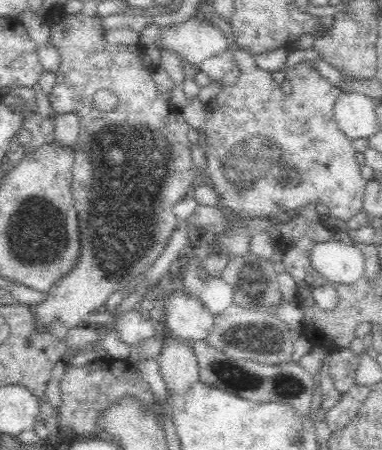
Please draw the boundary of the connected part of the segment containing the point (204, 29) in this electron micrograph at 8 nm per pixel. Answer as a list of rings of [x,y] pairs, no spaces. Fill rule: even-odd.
[[[189,19],[185,24],[159,32],[157,49],[181,54],[186,63],[199,67],[205,60],[231,49],[225,35],[204,21]]]

